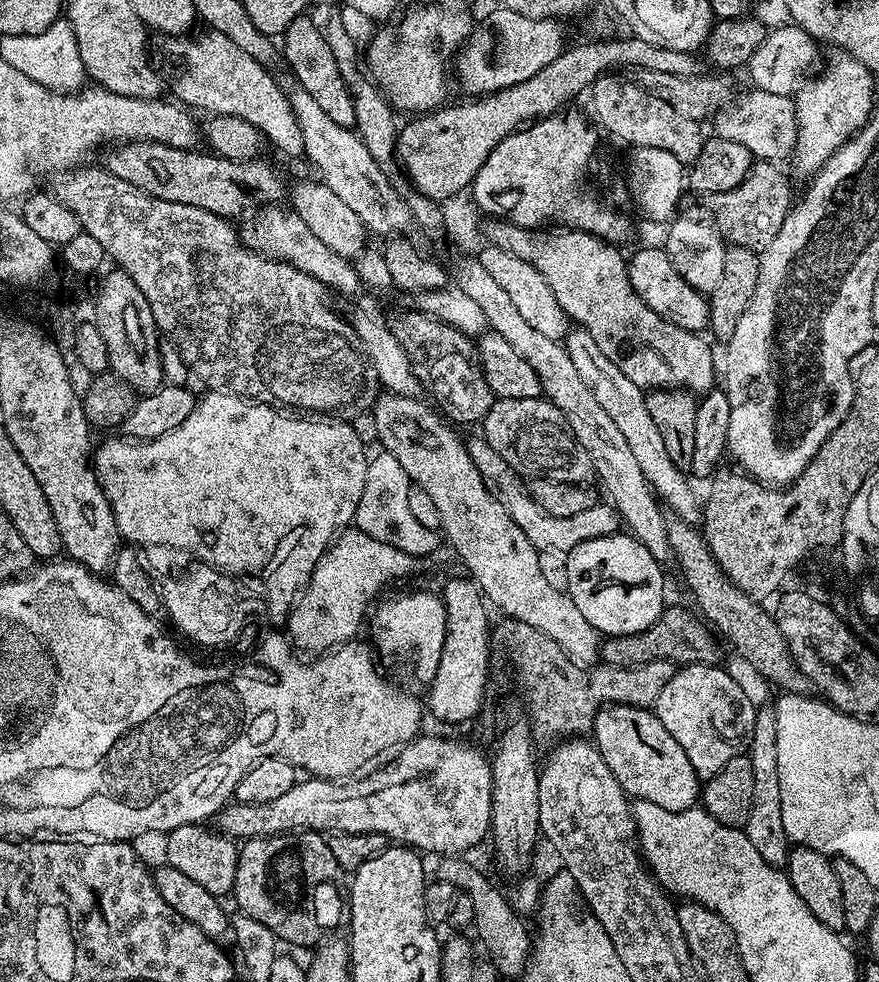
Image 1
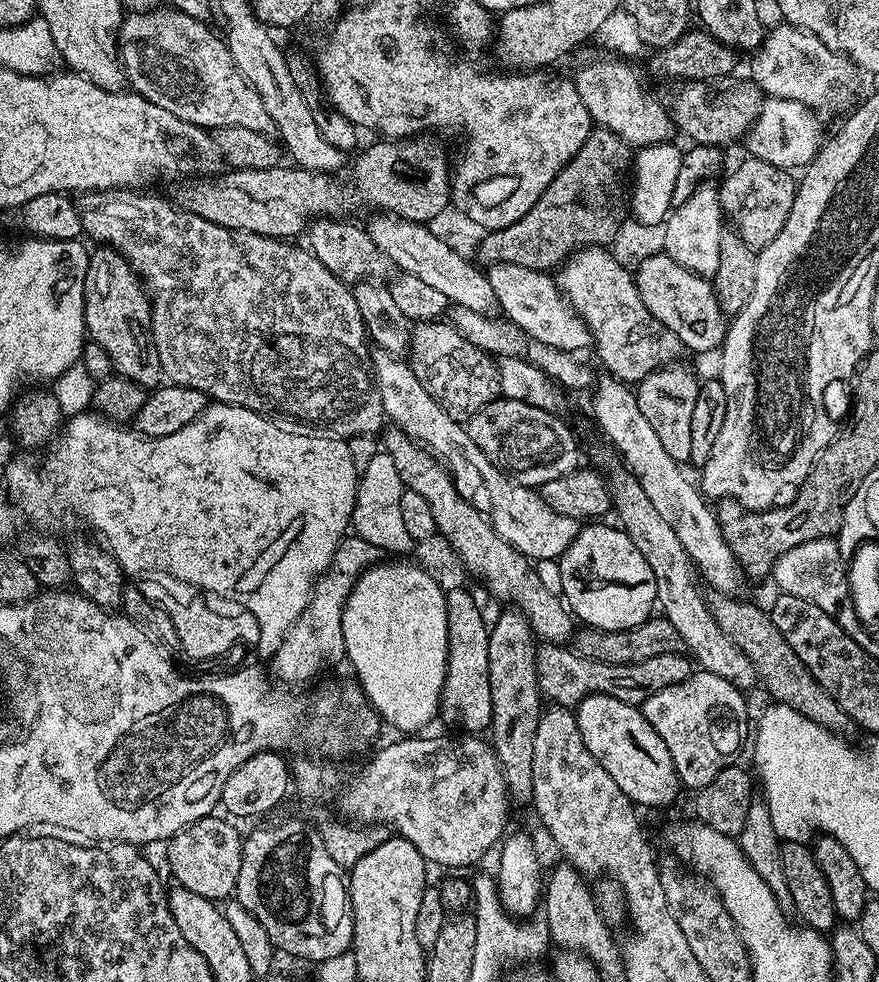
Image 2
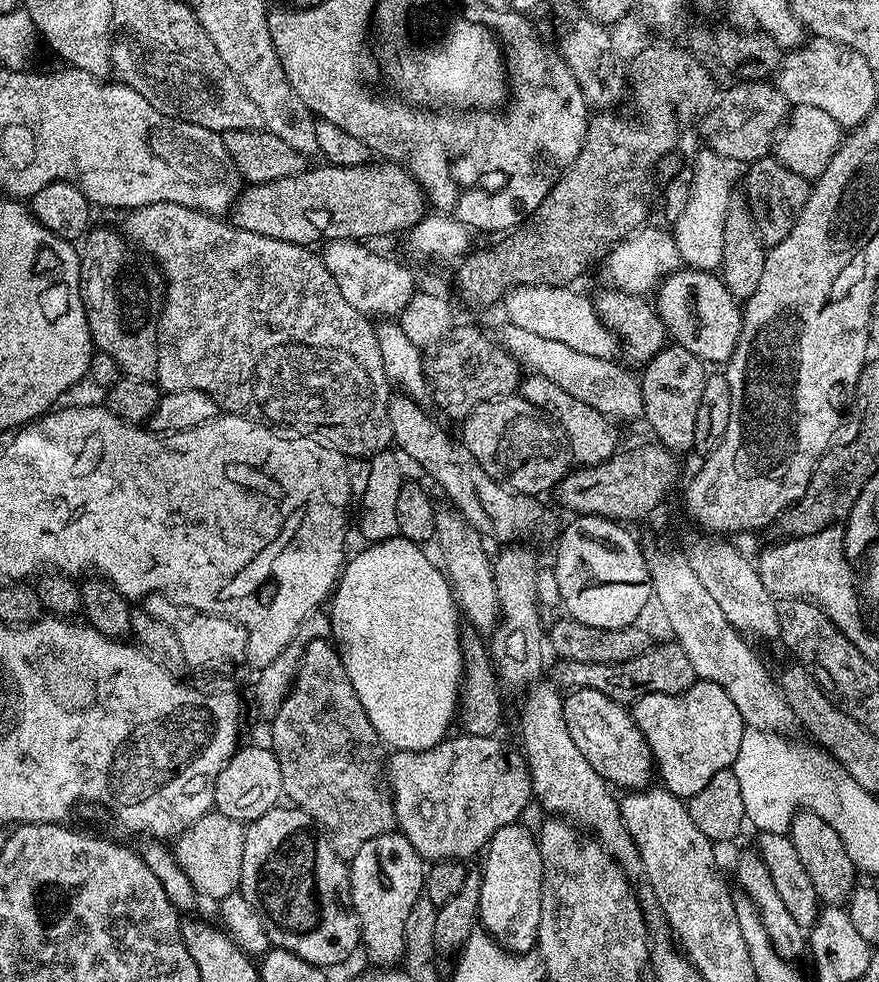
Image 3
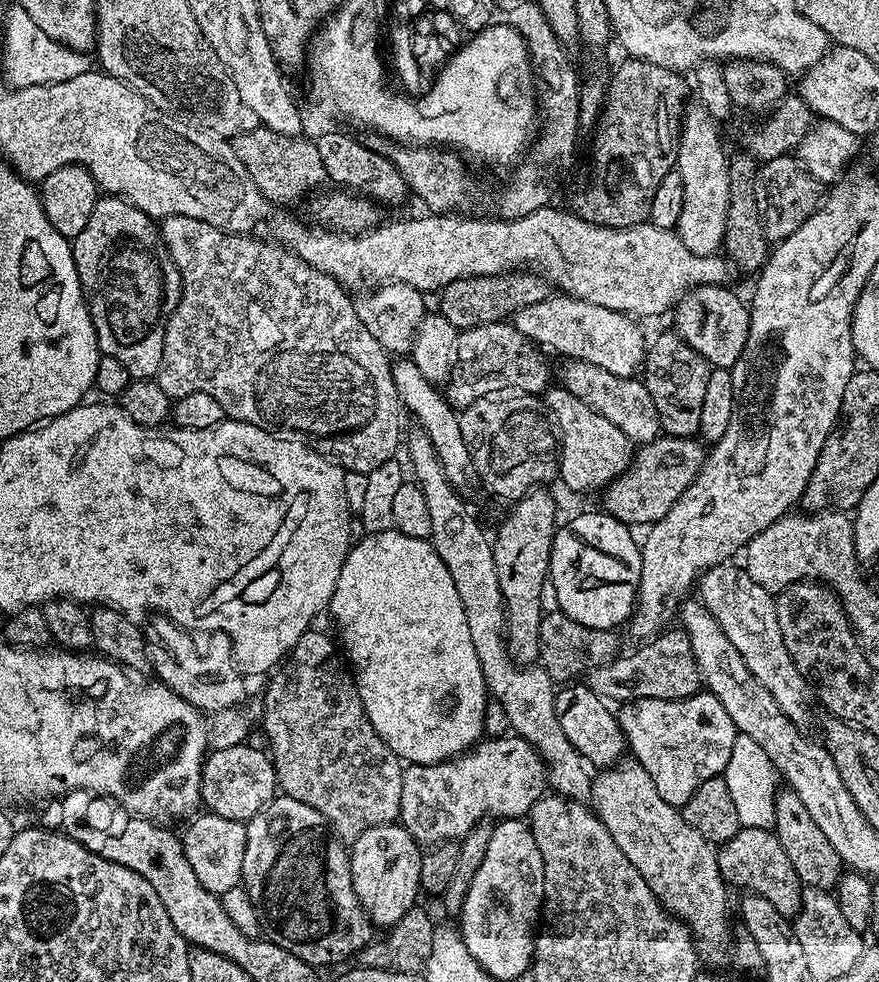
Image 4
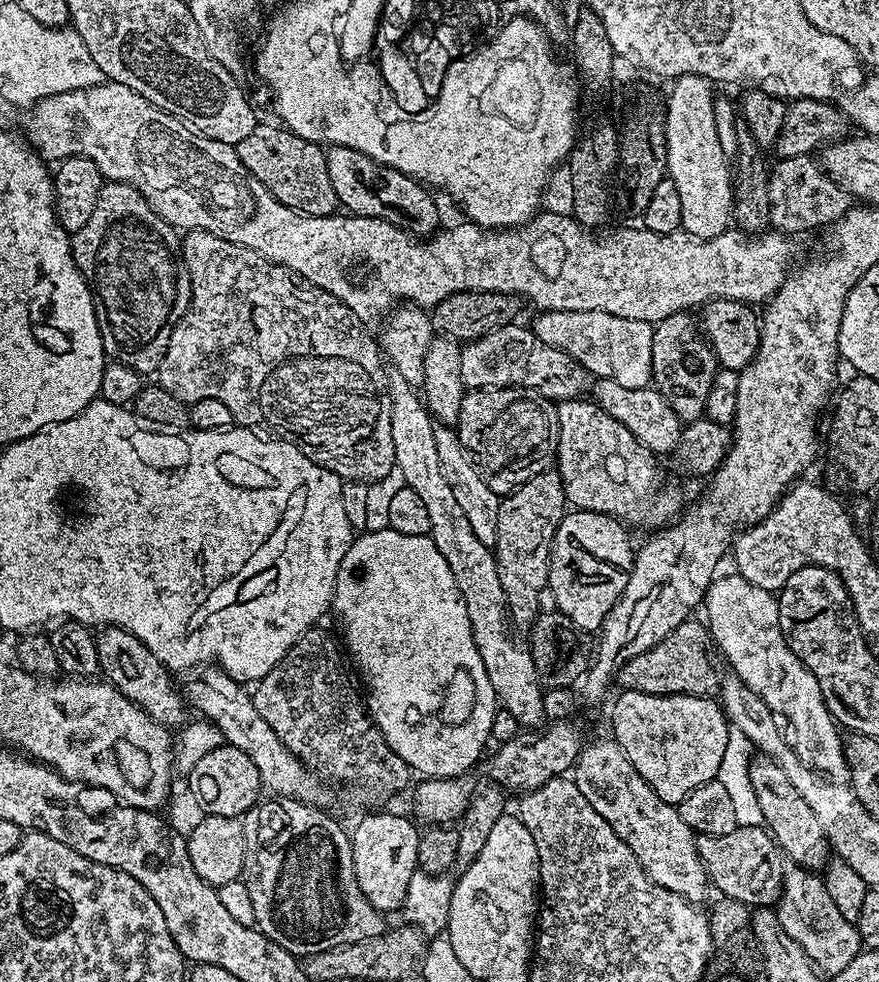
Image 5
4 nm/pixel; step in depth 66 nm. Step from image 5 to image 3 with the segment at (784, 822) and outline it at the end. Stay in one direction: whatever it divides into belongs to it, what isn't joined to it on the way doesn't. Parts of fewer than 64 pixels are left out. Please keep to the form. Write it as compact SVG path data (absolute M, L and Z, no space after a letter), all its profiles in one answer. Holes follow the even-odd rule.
M801 810L792 819L790 835L794 842L794 850L798 850L798 858L802 858L802 866L806 866L806 874L810 874L810 880L814 882L814 890L820 900L828 906L847 905L848 899L858 887L858 869L856 863L850 858L838 830L830 826L817 814Z

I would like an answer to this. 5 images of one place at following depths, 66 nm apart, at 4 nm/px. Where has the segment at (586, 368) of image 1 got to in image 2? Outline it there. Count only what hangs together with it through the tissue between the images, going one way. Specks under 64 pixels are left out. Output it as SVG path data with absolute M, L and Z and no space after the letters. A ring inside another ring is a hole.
M612 378L599 384L594 388L596 397L592 400L592 412L601 430L608 435L607 443L618 453L642 490L646 490L646 498L650 498L654 510L658 510L670 525L670 530L678 534L678 542L682 542L689 560L699 571L700 568L704 571L705 578L716 587L715 591L720 594L739 593L739 588L746 584L746 577L722 534L715 511L711 507L708 509L709 501L704 493L694 483L693 477L691 480L680 469L683 467L666 454L654 426L650 426L650 418L642 418L642 410L638 410L635 391Z

